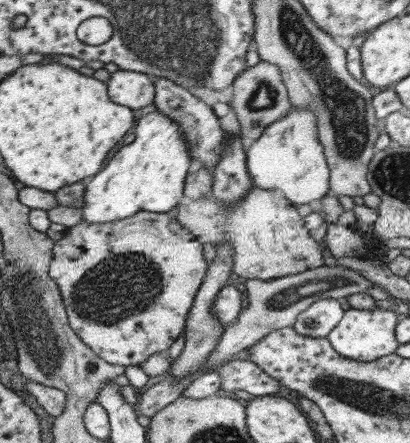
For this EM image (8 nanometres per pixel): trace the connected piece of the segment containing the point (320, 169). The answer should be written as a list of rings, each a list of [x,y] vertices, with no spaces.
[[[290,104],[290,109],[284,117],[272,121],[264,127],[264,131],[256,140],[252,141],[245,150],[246,168],[254,186],[263,190],[280,190],[283,198],[286,198],[294,206],[316,205],[327,193],[329,193],[329,170],[323,155],[322,145],[316,139],[316,119],[310,109],[296,109]]]

